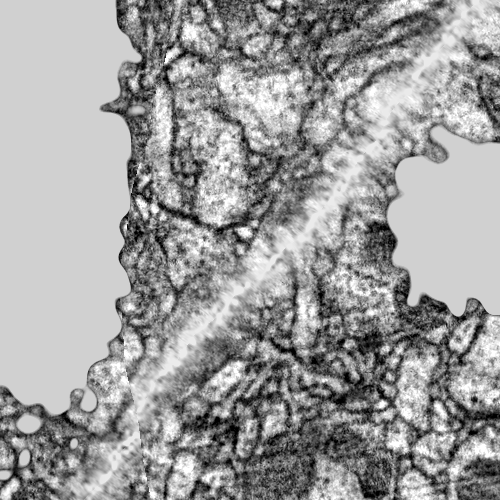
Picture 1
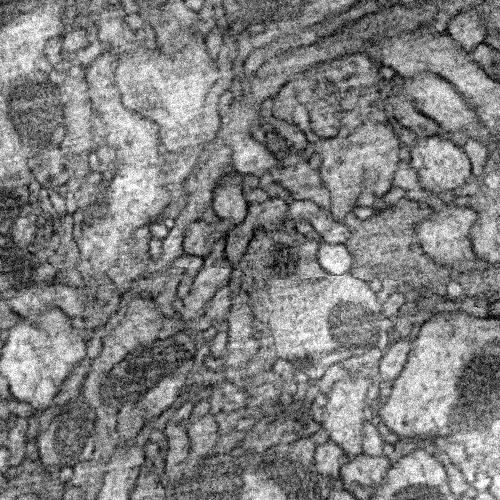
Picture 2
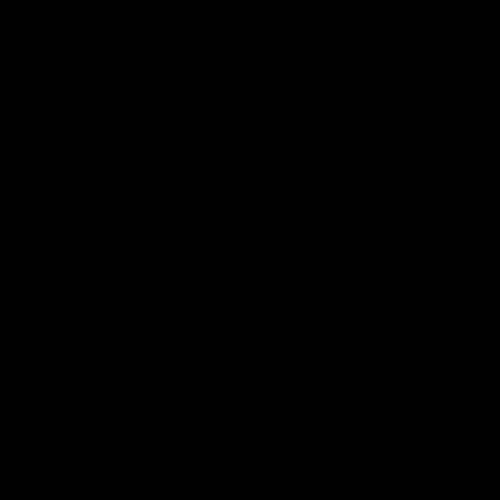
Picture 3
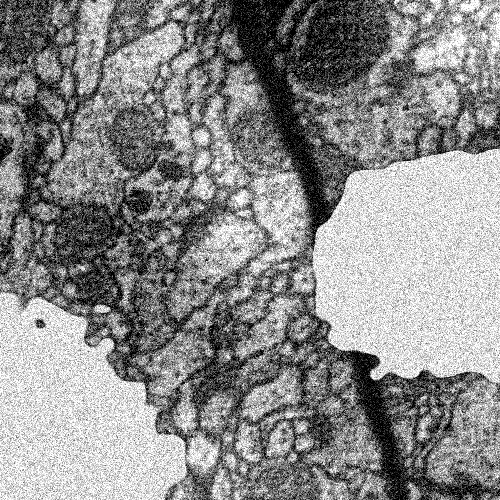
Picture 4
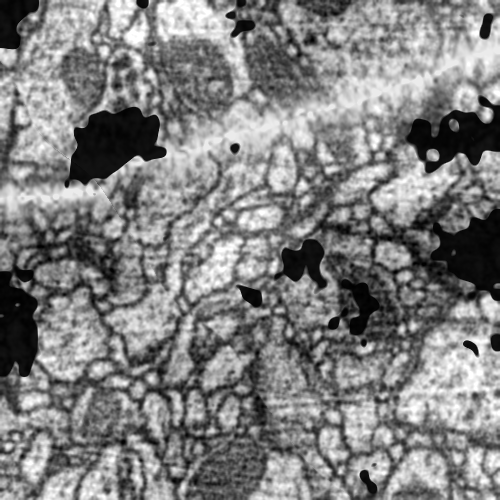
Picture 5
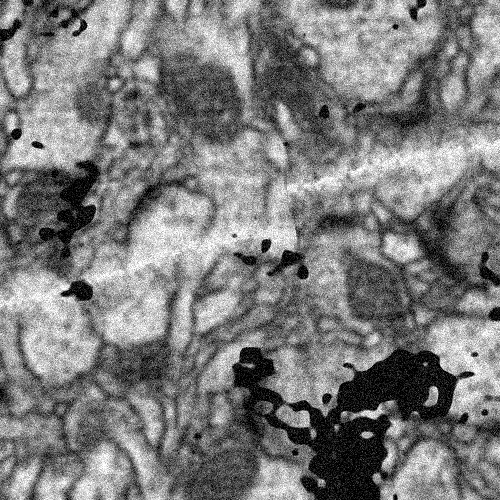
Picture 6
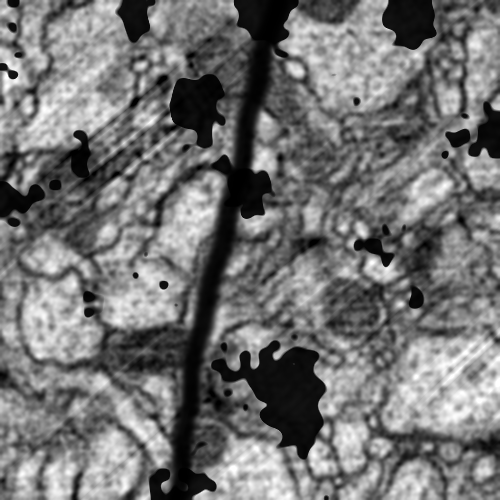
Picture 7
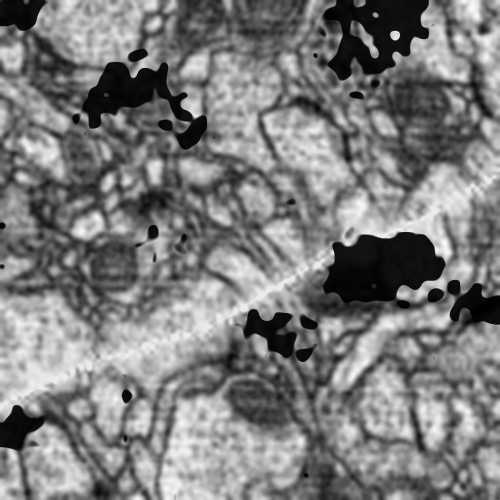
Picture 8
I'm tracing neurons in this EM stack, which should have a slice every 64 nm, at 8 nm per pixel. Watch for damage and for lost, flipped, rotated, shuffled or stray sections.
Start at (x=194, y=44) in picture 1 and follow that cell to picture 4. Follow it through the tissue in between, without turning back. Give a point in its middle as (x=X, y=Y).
(x=228, y=43)

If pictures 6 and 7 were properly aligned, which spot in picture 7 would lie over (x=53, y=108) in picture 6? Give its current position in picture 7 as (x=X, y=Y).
(x=73, y=89)

